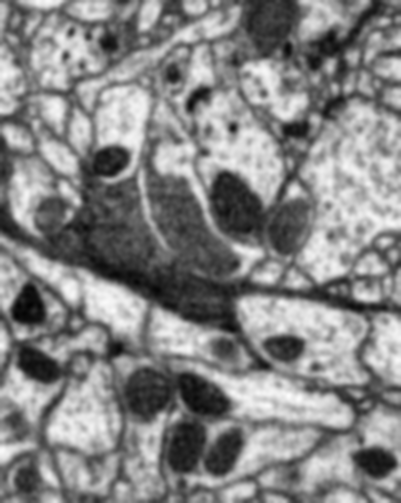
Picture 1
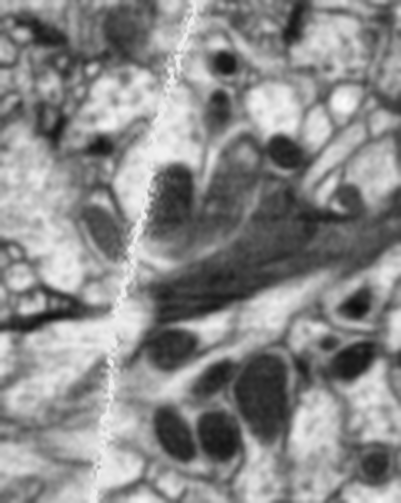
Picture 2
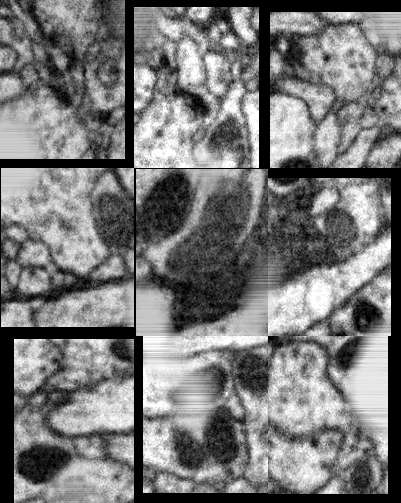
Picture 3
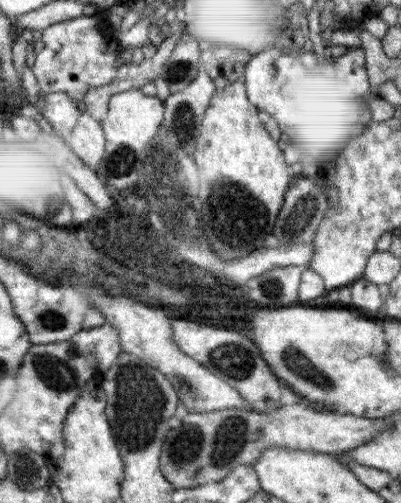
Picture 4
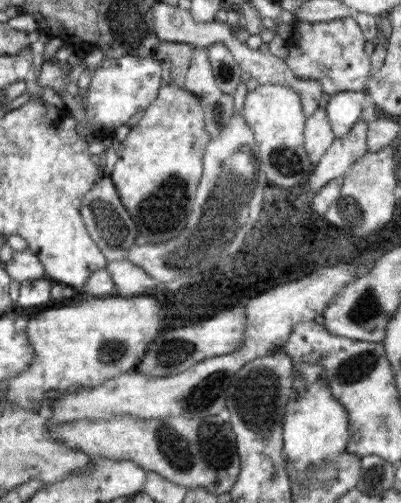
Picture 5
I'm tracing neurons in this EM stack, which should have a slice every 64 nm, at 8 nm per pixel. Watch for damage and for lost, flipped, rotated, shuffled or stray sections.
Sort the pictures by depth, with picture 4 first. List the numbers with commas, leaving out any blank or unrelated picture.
4, 2, 5, 1, 3

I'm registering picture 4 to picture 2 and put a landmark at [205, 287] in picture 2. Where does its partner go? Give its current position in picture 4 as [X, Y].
[197, 297]

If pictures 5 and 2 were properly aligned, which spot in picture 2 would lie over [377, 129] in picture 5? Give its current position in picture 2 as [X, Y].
[379, 119]

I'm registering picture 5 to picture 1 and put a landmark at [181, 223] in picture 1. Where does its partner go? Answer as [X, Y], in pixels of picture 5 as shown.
[219, 223]

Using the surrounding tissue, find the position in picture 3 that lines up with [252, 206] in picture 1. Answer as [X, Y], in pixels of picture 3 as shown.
[149, 207]

